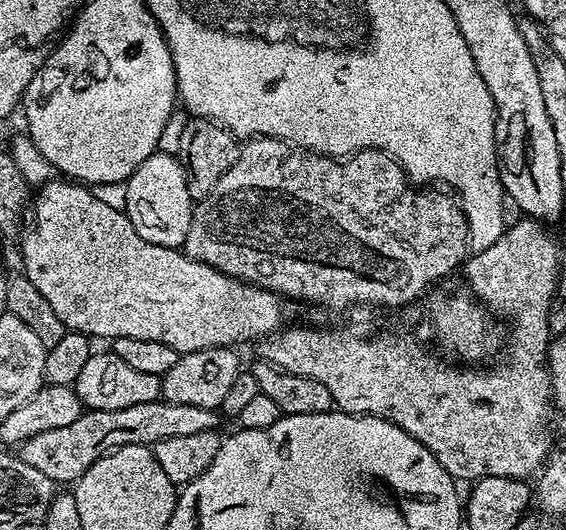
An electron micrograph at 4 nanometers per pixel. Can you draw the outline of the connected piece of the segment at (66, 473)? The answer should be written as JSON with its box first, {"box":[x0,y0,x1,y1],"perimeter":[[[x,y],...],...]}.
{"box":[19,401,219,485],"perimeter":[[[158,401],[155,403],[144,403],[143,405],[130,405],[127,409],[99,409],[98,411],[90,411],[88,409],[82,410],[81,415],[75,421],[71,421],[71,425],[62,425],[59,429],[47,429],[43,433],[39,433],[35,437],[31,437],[26,443],[20,444],[19,458],[23,460],[27,465],[31,465],[31,469],[39,469],[39,473],[47,473],[47,477],[53,479],[54,484],[72,485],[76,483],[79,477],[83,477],[83,473],[87,473],[87,469],[91,469],[91,465],[95,465],[95,461],[99,461],[104,455],[110,455],[115,449],[119,449],[123,445],[143,445],[144,447],[150,446],[159,441],[163,441],[163,437],[183,437],[190,433],[203,433],[204,431],[217,431],[219,425],[217,425],[218,412],[214,409],[203,409],[199,405],[179,405],[178,403],[166,403],[164,401]]]}

